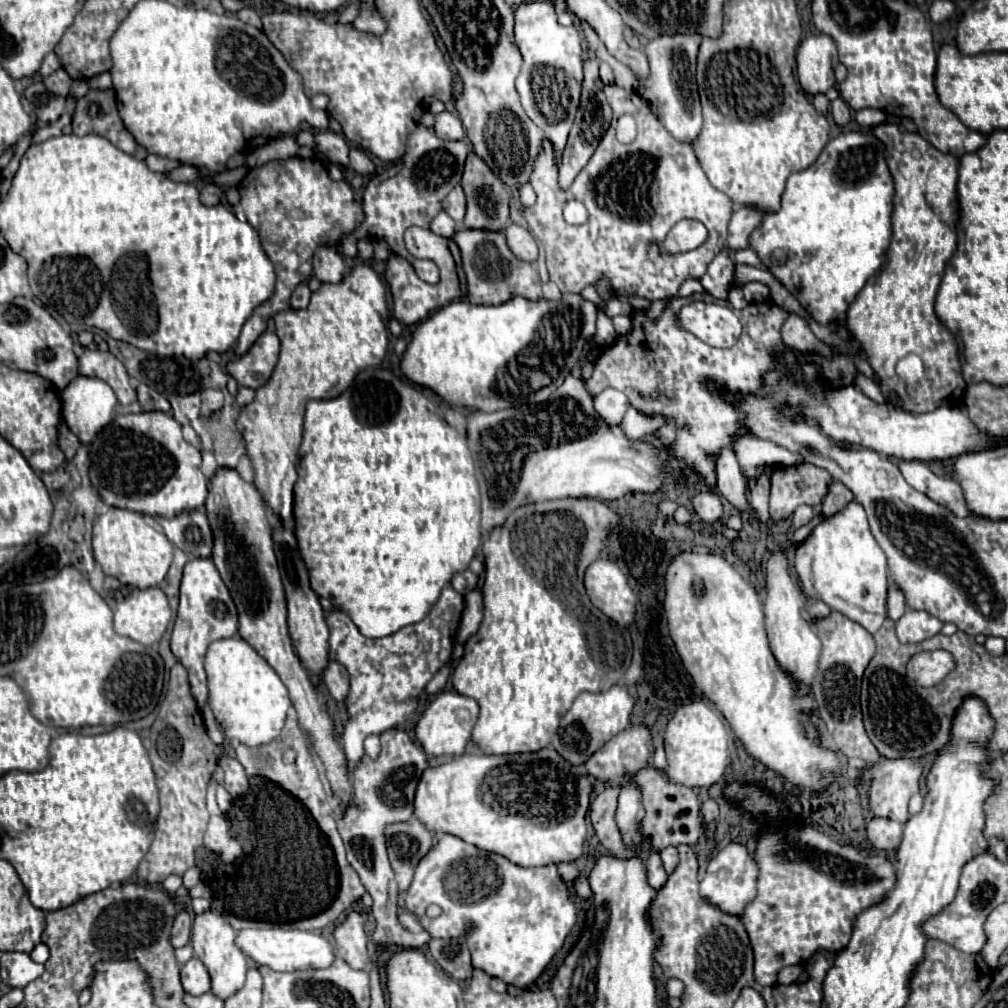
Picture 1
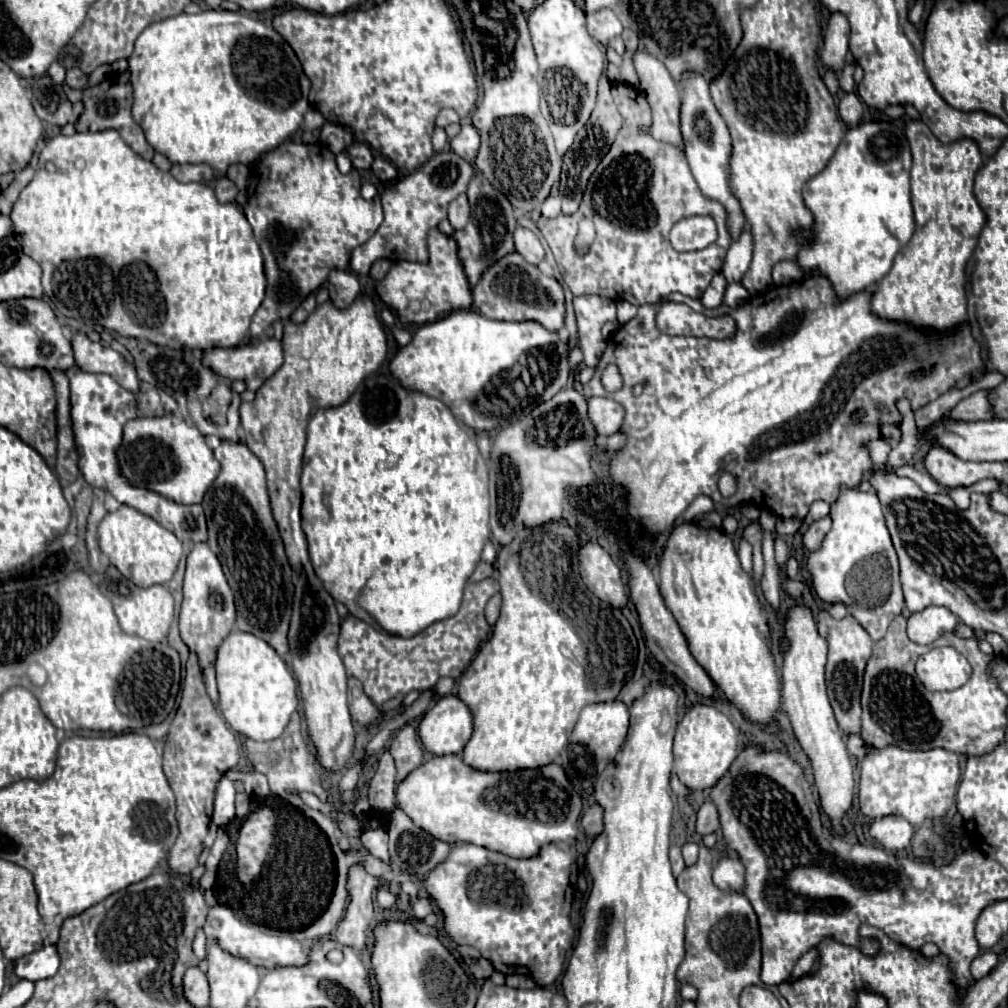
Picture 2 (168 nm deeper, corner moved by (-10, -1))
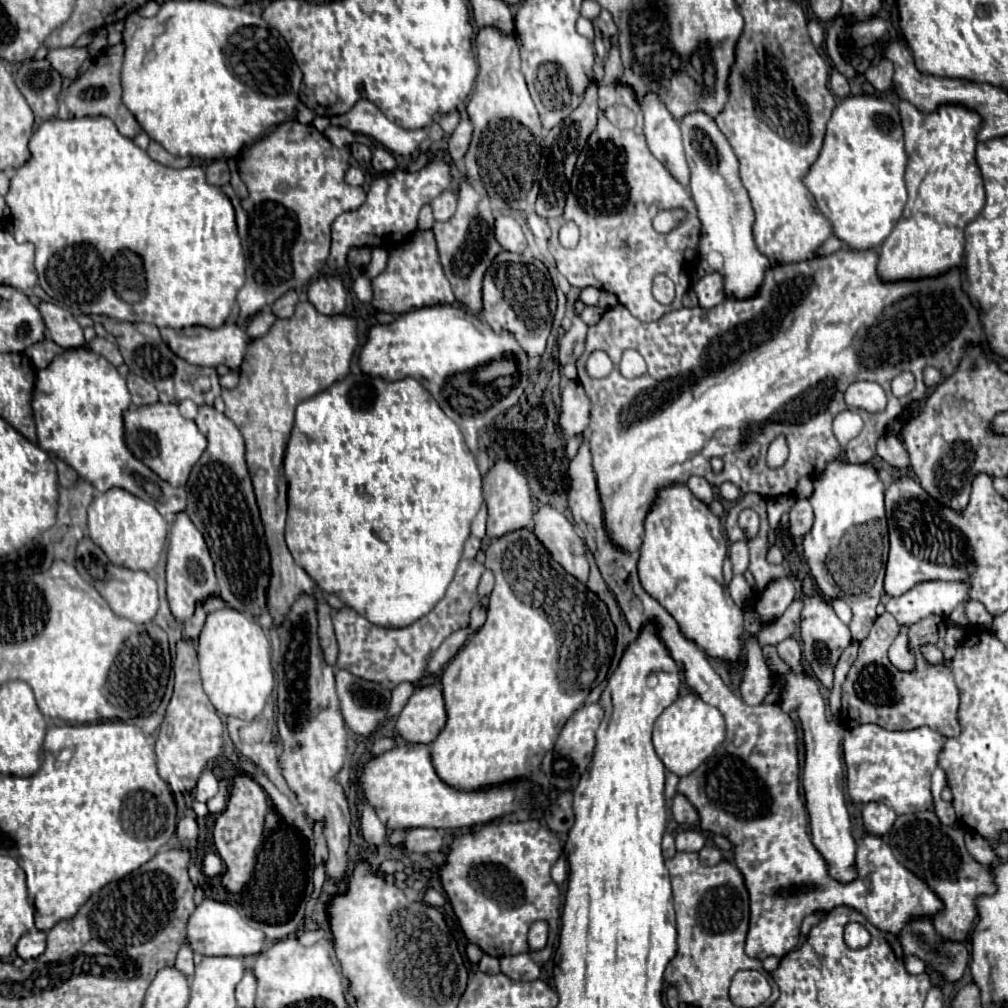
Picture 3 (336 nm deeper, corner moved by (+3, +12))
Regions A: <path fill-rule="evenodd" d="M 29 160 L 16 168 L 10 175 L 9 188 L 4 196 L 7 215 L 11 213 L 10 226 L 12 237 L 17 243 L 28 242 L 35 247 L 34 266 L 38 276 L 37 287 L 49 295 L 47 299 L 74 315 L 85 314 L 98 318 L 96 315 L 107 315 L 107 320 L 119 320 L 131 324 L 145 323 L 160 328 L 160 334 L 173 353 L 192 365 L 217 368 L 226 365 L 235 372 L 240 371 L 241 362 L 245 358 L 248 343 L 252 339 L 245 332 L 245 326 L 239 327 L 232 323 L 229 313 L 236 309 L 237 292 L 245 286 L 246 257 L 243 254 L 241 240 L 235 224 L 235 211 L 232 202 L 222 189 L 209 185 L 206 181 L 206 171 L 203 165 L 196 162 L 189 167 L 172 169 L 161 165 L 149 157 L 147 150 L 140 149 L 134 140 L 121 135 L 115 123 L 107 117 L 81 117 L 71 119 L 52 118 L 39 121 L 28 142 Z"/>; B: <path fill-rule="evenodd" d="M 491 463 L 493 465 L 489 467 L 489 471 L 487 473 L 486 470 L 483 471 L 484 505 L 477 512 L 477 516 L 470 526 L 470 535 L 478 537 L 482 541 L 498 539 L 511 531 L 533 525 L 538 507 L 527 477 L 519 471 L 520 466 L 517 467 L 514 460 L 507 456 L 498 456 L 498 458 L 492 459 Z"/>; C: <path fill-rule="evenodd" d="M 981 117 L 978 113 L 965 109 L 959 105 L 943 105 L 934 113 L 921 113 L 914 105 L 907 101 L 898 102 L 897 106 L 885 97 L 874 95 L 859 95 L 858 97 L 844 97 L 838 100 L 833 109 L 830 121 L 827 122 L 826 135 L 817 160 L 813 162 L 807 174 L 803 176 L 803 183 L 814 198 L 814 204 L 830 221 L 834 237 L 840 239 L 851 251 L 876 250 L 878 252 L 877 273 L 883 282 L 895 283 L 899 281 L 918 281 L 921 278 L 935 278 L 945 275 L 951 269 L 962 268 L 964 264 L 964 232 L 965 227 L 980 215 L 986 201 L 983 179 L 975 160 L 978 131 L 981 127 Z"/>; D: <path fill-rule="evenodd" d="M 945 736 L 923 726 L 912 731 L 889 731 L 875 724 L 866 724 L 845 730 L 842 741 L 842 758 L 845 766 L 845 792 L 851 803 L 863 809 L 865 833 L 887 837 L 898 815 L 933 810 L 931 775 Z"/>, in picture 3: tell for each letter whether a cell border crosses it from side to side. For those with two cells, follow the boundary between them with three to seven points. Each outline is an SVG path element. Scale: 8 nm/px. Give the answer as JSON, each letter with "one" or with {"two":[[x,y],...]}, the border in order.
{"A":{"two":[[230,320],[216,328],[197,325],[183,328],[173,328],[171,326],[160,328]]},"B":{"two":[[484,504],[487,513],[485,520],[485,535],[487,538]]},"C":{"two":[[897,106],[907,160],[903,174],[907,198],[902,214],[877,251]]},"D":{"two":[[860,805],[871,801],[883,802],[890,806],[897,815]]}}

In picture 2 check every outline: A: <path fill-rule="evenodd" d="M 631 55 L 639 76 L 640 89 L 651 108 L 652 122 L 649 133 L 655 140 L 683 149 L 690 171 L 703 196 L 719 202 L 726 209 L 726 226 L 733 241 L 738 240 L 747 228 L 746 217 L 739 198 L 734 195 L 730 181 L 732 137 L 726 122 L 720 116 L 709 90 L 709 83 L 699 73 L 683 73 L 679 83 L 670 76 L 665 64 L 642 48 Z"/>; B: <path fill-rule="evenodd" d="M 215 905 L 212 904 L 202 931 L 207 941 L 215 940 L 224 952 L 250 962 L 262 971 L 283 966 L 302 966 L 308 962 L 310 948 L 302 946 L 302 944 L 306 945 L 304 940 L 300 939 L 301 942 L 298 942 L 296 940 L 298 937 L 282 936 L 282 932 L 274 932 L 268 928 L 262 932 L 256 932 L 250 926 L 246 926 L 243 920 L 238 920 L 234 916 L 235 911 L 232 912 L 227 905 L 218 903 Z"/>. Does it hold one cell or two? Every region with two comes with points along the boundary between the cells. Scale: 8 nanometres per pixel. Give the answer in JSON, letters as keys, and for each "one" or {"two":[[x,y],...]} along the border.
{"A":{"two":[[678,83],[678,89],[681,92],[680,130],[684,144],[683,149]]},"B":"one"}

